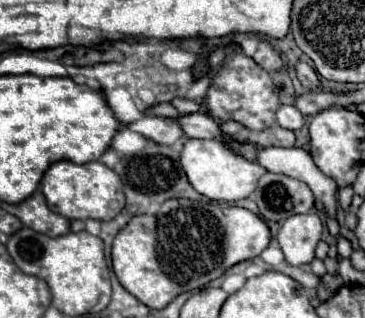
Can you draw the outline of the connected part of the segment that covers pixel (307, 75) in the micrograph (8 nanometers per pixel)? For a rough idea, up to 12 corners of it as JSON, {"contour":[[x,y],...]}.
{"contour":[[298,62],[296,76],[306,88],[318,86],[312,66]]}

